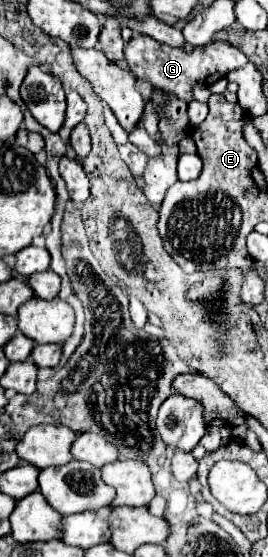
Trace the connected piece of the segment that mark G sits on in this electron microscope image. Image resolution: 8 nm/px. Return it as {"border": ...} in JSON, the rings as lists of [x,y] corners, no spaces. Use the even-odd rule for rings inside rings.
{"border":[[[134,36],[124,46],[124,54],[126,54],[128,68],[136,78],[150,82],[154,88],[172,92],[182,100],[192,98],[192,88],[198,82],[206,80],[206,86],[212,86],[216,80],[224,78],[228,72],[232,72],[248,62],[246,56],[228,42],[210,42],[206,46],[194,48],[194,52],[188,54],[184,48],[172,48],[150,36]]]}

